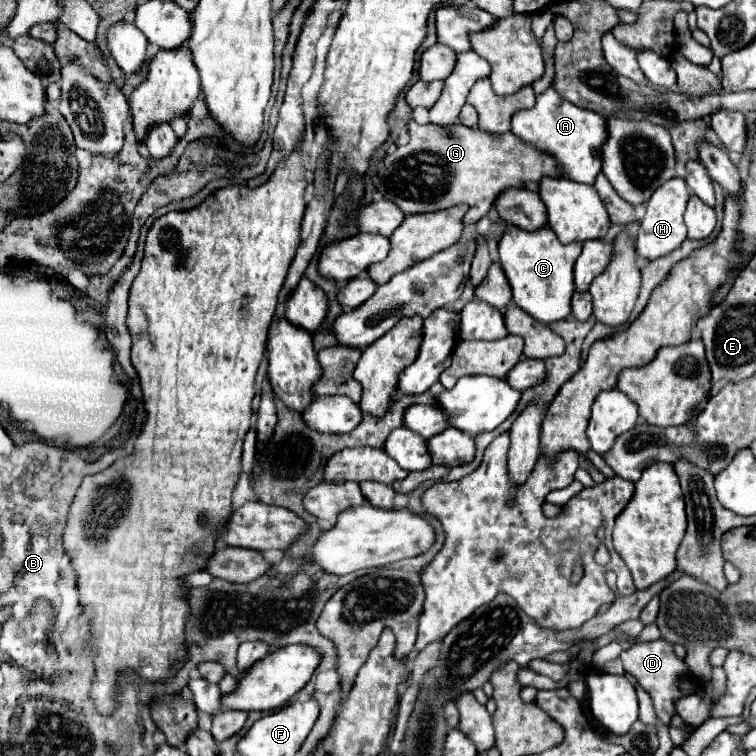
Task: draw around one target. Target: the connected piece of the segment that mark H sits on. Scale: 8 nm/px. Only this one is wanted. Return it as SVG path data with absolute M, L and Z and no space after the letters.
M672 178L666 184L662 184L660 188L656 188L656 192L652 194L652 198L646 202L646 216L640 222L640 230L636 236L636 252L640 258L644 260L656 260L660 256L670 254L672 250L680 248L680 244L686 240L686 224L684 224L684 210L686 210L686 202L690 198L690 192L686 188L684 178Z

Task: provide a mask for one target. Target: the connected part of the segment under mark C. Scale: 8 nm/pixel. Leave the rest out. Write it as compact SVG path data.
M510 226L498 242L500 264L512 286L512 296L518 308L528 312L534 320L550 324L570 316L570 298L574 294L574 262L582 252L582 244L560 244L550 226L538 230L522 230Z

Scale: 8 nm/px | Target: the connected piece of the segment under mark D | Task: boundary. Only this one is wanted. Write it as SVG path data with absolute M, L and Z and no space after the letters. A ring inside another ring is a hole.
M654 640L654 642L634 644L632 648L628 648L628 650L624 650L620 654L620 660L624 664L624 670L628 674L632 674L640 682L640 686L650 694L650 698L654 702L654 708L656 708L656 714L660 716L660 720L664 724L668 724L670 716L676 712L674 710L674 700L684 694L680 690L680 682L686 678L686 672L688 672L684 660L678 660L674 656L672 644L666 642L666 640Z

